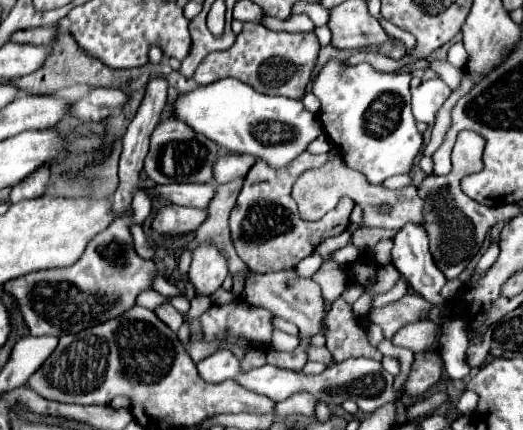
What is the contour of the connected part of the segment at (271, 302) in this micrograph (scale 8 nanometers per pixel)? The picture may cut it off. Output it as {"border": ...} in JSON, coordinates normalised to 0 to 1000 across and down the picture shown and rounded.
{"border":[[[564,626],[533,630],[533,635],[507,635],[507,640],[472,630],[472,663],[468,663],[468,677],[461,691],[476,705],[511,714],[530,737],[541,737],[572,760],[572,807],[553,830],[511,826],[511,844],[530,849],[530,853],[545,853],[556,863],[576,863],[579,849],[587,844],[587,812],[595,802],[595,784],[606,774],[618,774],[618,742],[621,742],[621,705],[614,691],[614,672],[598,653],[598,644],[568,644]]]}

